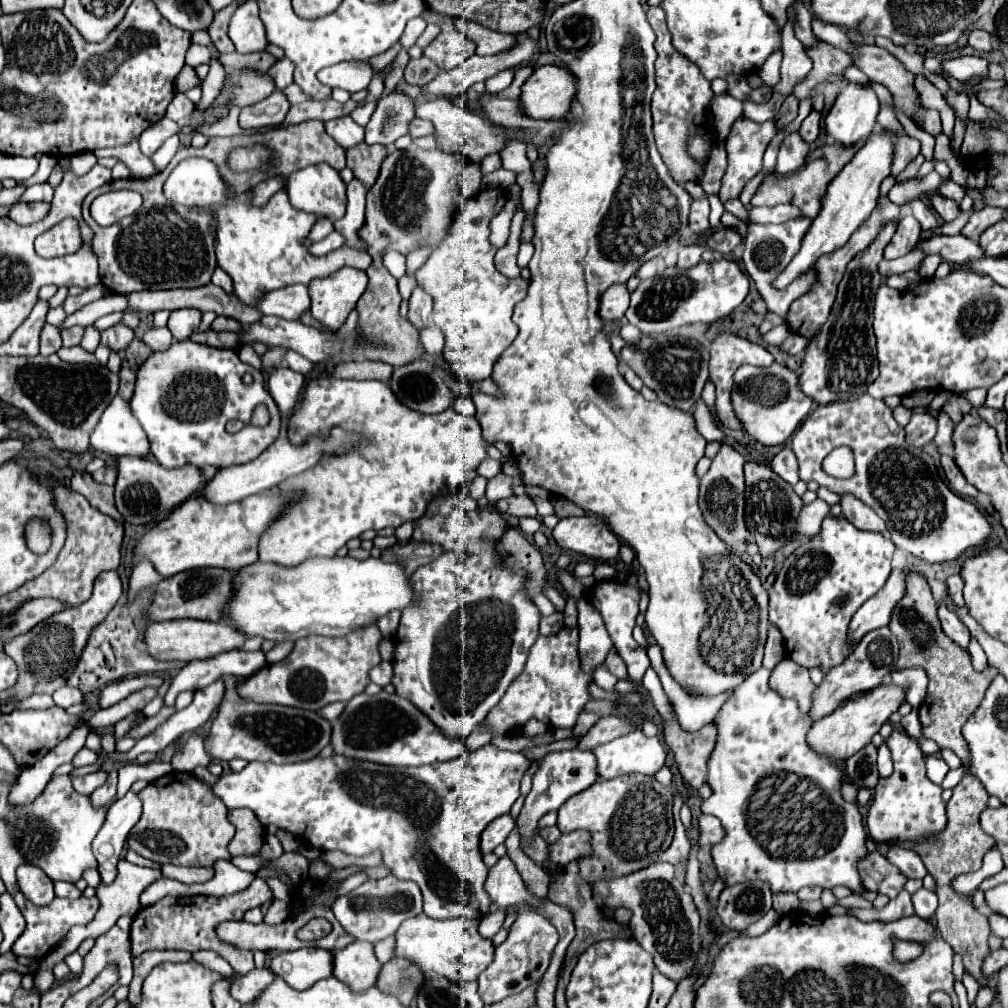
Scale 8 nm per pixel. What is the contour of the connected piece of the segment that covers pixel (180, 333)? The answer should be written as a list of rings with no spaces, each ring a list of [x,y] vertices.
[[[181,309],[181,311],[173,311],[169,317],[169,331],[173,333],[175,339],[189,339],[193,331],[197,331],[201,323],[201,311],[197,309]]]

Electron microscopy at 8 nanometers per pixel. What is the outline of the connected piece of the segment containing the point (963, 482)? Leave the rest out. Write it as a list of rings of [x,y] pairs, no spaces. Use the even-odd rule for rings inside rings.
[[[941,453],[941,467],[943,467],[945,477],[947,477],[947,481],[949,481],[949,485],[951,485],[951,489],[953,489],[955,493],[959,493],[959,495],[963,495],[963,497],[969,497],[969,499],[977,497],[979,491],[977,491],[973,485],[967,483],[967,479],[963,477],[963,473],[961,473],[959,467],[955,465],[953,457]]]

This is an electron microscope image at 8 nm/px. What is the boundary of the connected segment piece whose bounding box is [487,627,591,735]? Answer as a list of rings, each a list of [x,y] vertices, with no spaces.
[[[563,629],[551,637],[539,637],[531,647],[529,659],[523,673],[509,685],[503,701],[487,715],[487,721],[493,727],[493,733],[511,733],[511,729],[525,725],[529,719],[539,719],[549,727],[569,729],[575,725],[583,705],[589,701],[587,685],[591,677],[581,671],[577,655],[577,629]]]

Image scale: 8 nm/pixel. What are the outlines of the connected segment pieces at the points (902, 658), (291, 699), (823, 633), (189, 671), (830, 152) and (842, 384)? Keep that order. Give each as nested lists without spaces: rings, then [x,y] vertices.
[[[909,573],[907,577],[907,597],[903,597],[903,603],[895,607],[895,613],[891,615],[889,629],[899,639],[899,661],[897,669],[915,667],[921,665],[929,673],[929,689],[923,705],[919,707],[919,717],[923,725],[923,735],[927,739],[933,739],[939,747],[953,749],[961,759],[967,759],[967,743],[963,741],[961,729],[969,715],[979,707],[979,703],[985,697],[985,691],[997,671],[989,667],[987,671],[973,671],[971,655],[965,653],[955,641],[951,641],[937,617],[937,603],[931,595],[931,589],[923,575]]]
[[[377,625],[359,629],[359,633],[351,633],[351,637],[343,639],[305,637],[295,643],[293,651],[283,661],[265,665],[259,673],[253,673],[249,679],[241,681],[237,685],[237,693],[241,701],[303,707],[311,711],[321,711],[325,705],[335,701],[347,703],[351,697],[363,693],[371,683],[369,671],[381,663],[381,639],[383,635]]]
[[[829,515],[821,533],[785,559],[769,589],[769,621],[781,631],[789,659],[805,669],[827,673],[853,653],[855,645],[849,641],[851,617],[885,585],[891,575],[893,551],[893,541],[881,533],[859,531],[849,521]]]
[[[219,655],[219,657],[211,657],[207,661],[191,661],[187,663],[171,681],[169,691],[165,693],[165,707],[171,707],[171,697],[175,697],[179,691],[197,691],[203,689],[207,685],[211,685],[213,681],[217,681],[221,675],[233,671],[233,661],[227,655]]]
[[[825,143],[819,149],[813,151],[813,155],[807,159],[805,169],[797,171],[797,173],[789,173],[789,175],[777,175],[773,173],[763,185],[759,185],[757,193],[751,199],[753,207],[775,207],[775,205],[795,205],[799,207],[807,217],[817,217],[821,205],[819,205],[819,197],[823,195],[823,189],[827,189],[827,181],[831,181],[831,177],[835,177],[835,173],[839,173],[839,169],[843,169],[843,165],[853,157],[855,147],[849,145],[841,145],[841,143]]]
[[[887,223],[877,239],[863,251],[853,257],[847,265],[847,273],[839,283],[839,293],[833,303],[831,315],[825,325],[819,329],[815,337],[809,339],[805,347],[799,387],[805,395],[809,395],[819,405],[827,405],[833,401],[843,401],[851,397],[859,397],[867,391],[867,387],[879,377],[879,359],[875,349],[875,335],[871,329],[873,323],[873,299],[881,283],[881,275],[877,273],[877,263],[883,257],[885,245],[895,235],[897,223]]]

